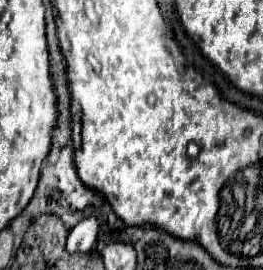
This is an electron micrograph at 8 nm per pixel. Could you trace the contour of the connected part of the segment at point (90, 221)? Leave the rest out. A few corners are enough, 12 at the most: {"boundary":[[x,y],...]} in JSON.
{"boundary":[[89,216],[71,228],[69,252],[91,252],[99,234],[97,218]]}

